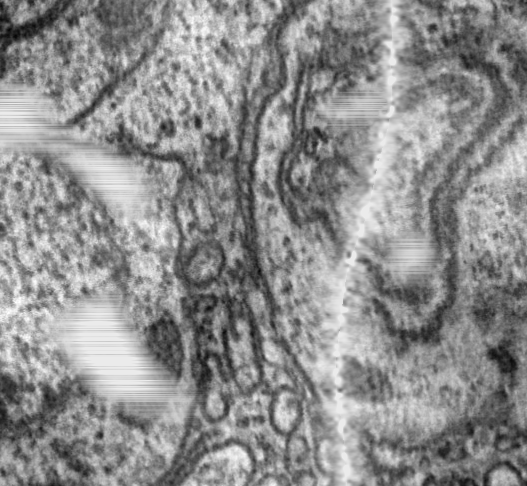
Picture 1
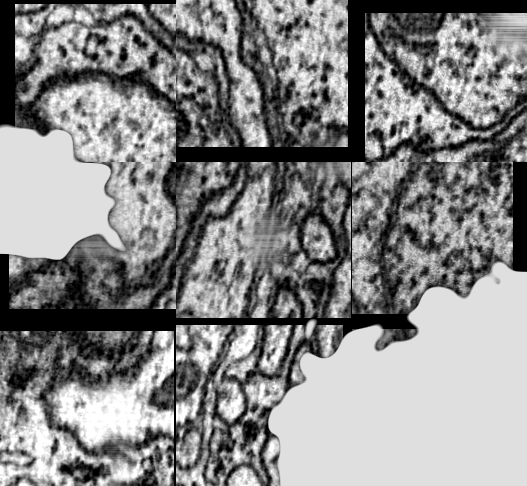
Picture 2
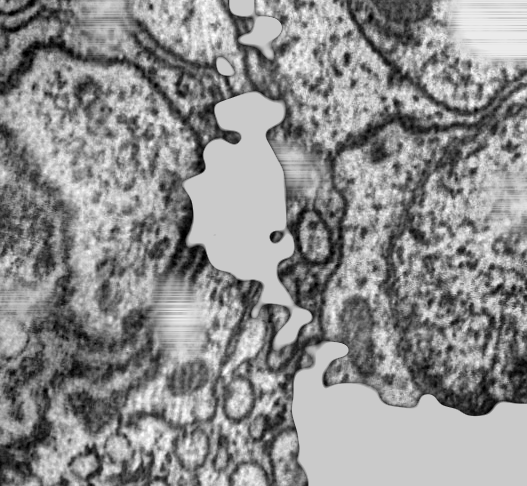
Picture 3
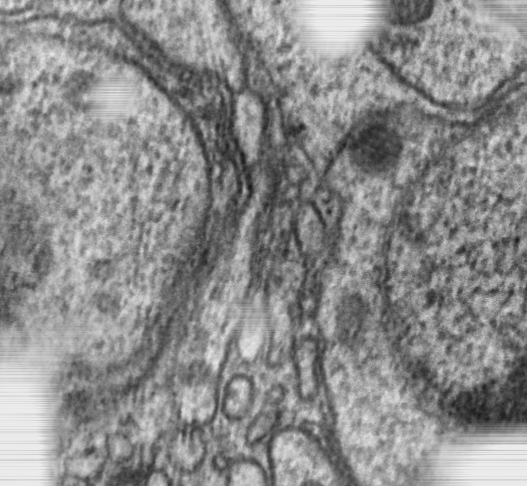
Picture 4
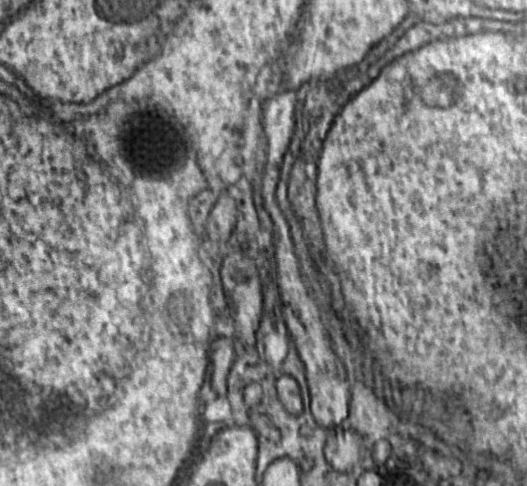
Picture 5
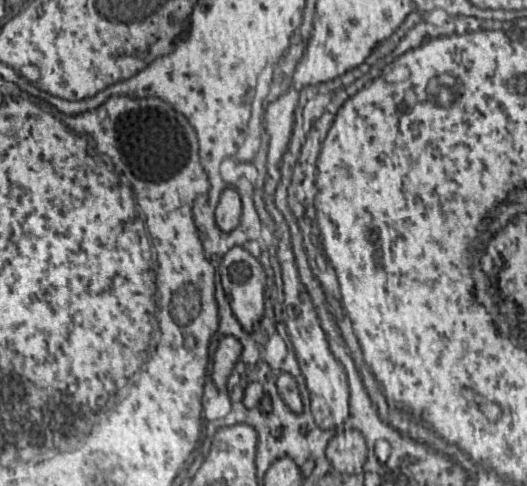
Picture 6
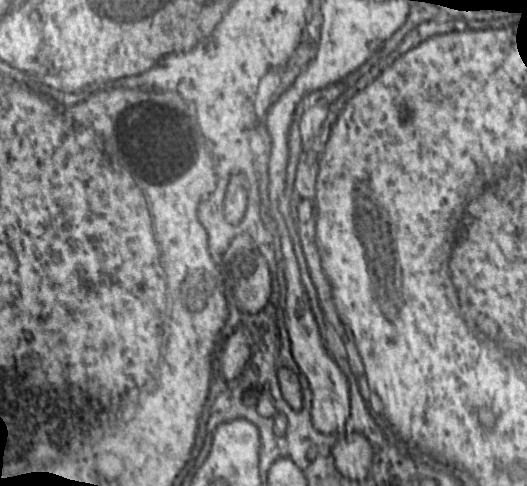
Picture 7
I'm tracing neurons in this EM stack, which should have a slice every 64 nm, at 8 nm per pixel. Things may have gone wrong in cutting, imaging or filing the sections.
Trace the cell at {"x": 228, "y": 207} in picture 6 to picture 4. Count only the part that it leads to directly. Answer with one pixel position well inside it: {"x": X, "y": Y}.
{"x": 307, "y": 225}

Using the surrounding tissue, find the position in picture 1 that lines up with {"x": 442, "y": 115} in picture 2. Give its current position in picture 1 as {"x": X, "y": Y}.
{"x": 97, "y": 112}

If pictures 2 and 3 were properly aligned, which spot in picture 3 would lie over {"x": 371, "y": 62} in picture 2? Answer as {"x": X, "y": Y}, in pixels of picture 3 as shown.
{"x": 358, "y": 49}

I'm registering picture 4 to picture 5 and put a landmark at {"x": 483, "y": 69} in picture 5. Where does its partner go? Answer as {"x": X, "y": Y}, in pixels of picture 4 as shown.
{"x": 43, "y": 69}

